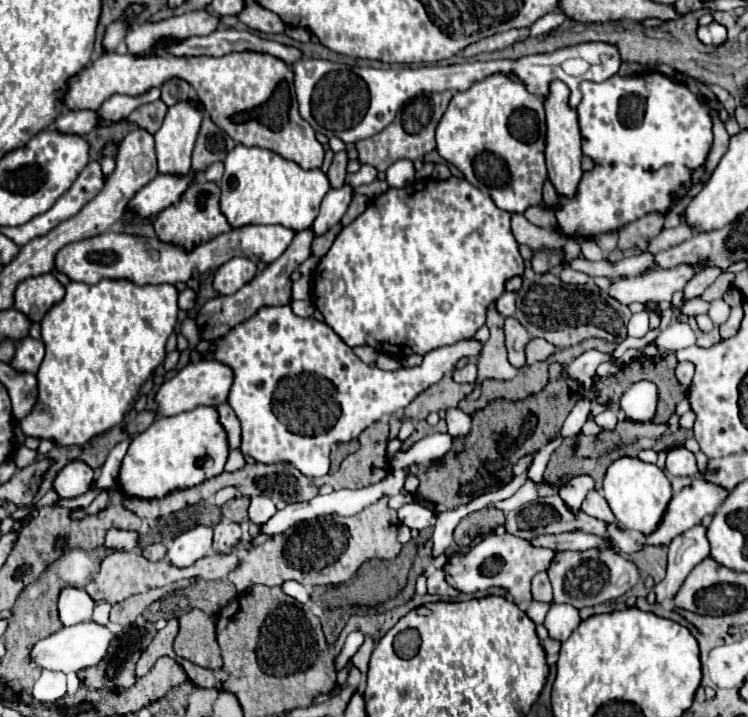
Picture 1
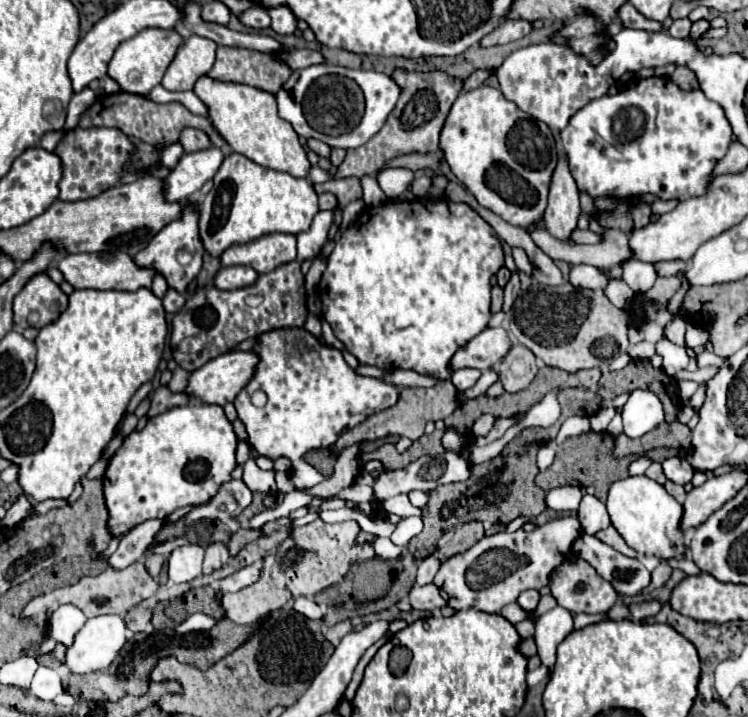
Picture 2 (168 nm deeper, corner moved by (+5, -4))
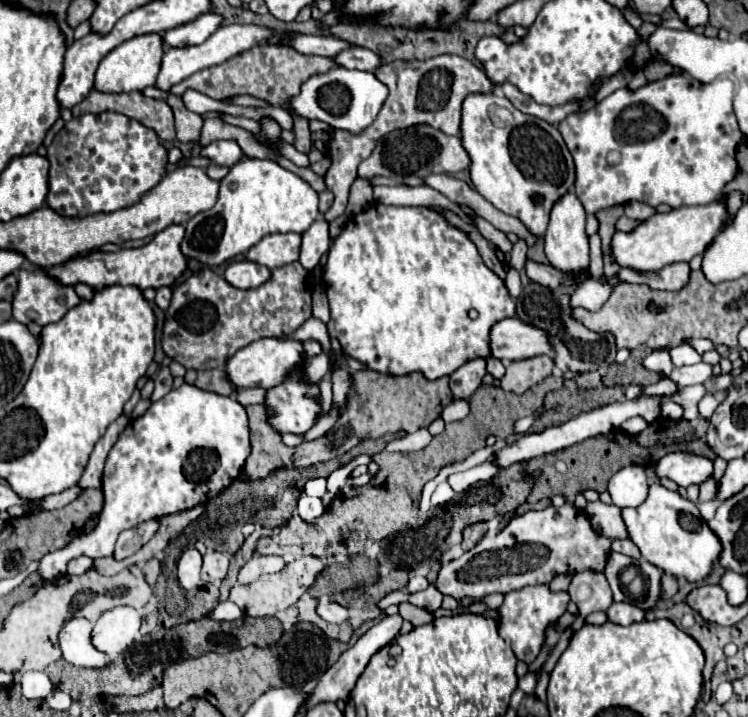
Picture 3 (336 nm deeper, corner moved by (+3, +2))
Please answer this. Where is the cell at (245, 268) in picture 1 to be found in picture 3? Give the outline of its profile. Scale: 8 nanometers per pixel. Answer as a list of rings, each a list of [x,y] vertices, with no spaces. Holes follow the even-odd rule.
[[[234,261],[226,267],[224,277],[238,289],[254,289],[270,279],[270,269],[252,261]]]

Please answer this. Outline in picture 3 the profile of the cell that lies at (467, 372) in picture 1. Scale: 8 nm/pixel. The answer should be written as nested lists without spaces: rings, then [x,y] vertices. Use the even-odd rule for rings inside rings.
[[[472,359],[458,367],[450,375],[450,389],[454,399],[470,399],[470,395],[482,385],[482,377],[486,375],[486,361]]]

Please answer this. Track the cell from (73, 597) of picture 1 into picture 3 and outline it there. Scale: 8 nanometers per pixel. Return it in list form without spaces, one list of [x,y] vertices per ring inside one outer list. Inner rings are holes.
[[[82,617],[64,623],[64,629],[60,631],[60,647],[64,659],[76,667],[106,669],[116,661],[112,655],[100,653],[100,649],[92,645],[92,623]]]

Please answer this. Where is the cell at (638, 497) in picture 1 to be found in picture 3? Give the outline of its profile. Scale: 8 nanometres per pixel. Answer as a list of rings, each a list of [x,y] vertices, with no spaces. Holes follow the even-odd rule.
[[[660,483],[650,487],[648,499],[634,509],[622,509],[628,535],[640,549],[642,557],[672,577],[684,577],[690,583],[706,579],[720,557],[720,539],[706,521],[700,519],[698,507],[680,497],[676,491],[668,491]]]

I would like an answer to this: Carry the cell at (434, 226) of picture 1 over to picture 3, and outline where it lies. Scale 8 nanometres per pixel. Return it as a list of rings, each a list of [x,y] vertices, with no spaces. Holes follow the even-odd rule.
[[[374,203],[370,209],[354,215],[346,223],[342,233],[332,241],[330,251],[328,251],[328,259],[324,263],[322,277],[324,277],[324,283],[326,283],[326,295],[328,295],[328,301],[330,301],[328,335],[332,339],[338,339],[342,349],[350,357],[358,359],[362,365],[366,365],[368,369],[372,369],[376,373],[382,373],[382,375],[398,377],[398,375],[408,375],[408,373],[420,371],[426,379],[440,379],[444,375],[454,373],[466,361],[472,361],[476,357],[488,359],[488,357],[492,357],[492,353],[488,349],[492,325],[496,325],[496,321],[502,321],[506,317],[516,317],[516,301],[508,293],[504,281],[484,265],[476,245],[468,239],[466,233],[448,225],[438,213],[430,211],[428,207],[396,207],[396,205]]]

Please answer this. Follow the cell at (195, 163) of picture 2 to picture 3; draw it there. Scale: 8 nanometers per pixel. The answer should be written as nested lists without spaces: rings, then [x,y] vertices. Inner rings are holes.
[[[214,141],[208,147],[202,147],[202,157],[212,159],[220,167],[232,167],[244,155],[236,141]]]

